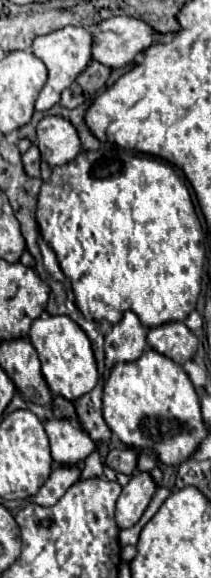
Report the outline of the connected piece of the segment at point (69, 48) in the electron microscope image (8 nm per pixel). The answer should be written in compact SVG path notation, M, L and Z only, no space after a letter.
M65 26L61 30L55 30L51 34L45 34L45 36L37 36L31 44L31 50L35 56L39 56L47 70L49 70L49 78L43 86L43 90L39 92L37 96L37 102L35 102L35 110L39 112L47 112L49 108L53 108L59 98L61 98L61 92L65 88L69 88L73 84L73 80L85 70L85 66L91 62L91 34L87 28L75 28L75 26Z

